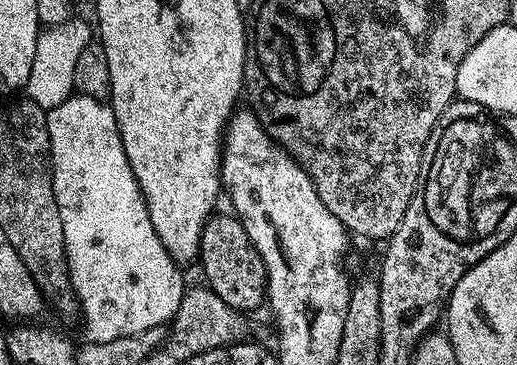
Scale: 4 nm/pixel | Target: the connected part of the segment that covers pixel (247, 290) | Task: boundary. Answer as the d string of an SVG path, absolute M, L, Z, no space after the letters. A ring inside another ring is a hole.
M228 211L220 212L210 216L203 226L199 265L205 271L204 283L207 287L236 312L248 314L266 303L265 267L259 258L259 250L255 250L247 238L237 217Z

